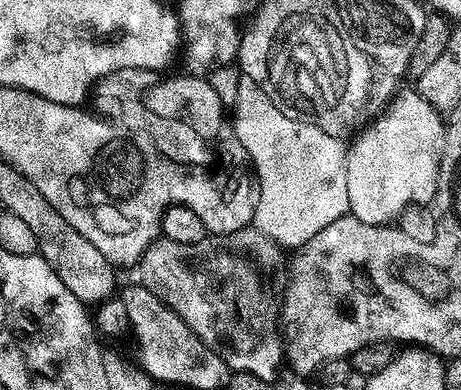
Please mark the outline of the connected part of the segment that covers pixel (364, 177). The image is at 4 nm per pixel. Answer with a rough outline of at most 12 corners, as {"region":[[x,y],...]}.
{"region":[[399,92],[345,152],[348,214],[388,224],[439,191],[443,119]]}

